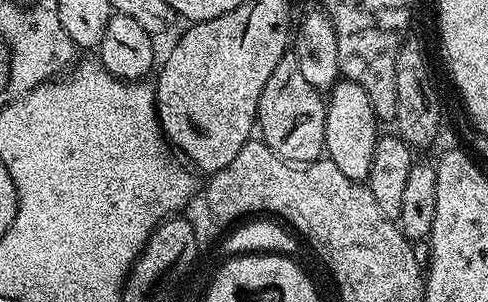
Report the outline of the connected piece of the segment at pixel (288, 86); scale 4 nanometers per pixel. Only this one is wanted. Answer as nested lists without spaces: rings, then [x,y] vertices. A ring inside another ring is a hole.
[[[286,53],[282,62],[276,64],[272,76],[268,76],[268,84],[264,84],[264,92],[260,92],[260,104],[258,105],[257,129],[260,131],[261,141],[276,156],[291,164],[305,164],[316,162],[323,157],[326,148],[326,103],[323,93],[312,88],[295,62],[293,53]]]

